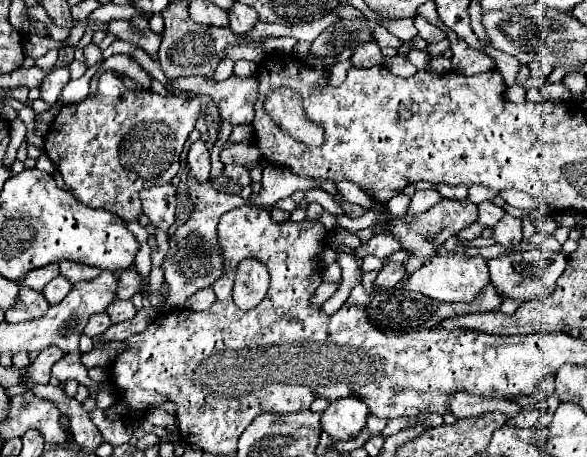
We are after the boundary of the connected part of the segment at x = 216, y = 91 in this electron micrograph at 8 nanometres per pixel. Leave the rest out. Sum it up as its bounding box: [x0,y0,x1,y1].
[166,77,258,125]

